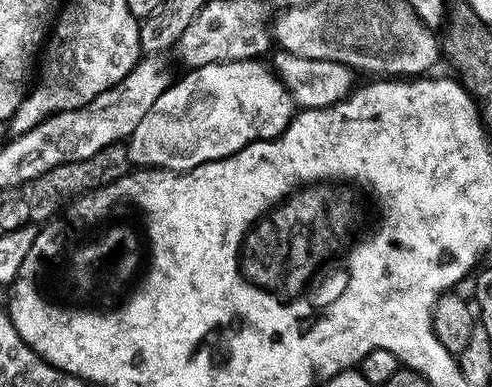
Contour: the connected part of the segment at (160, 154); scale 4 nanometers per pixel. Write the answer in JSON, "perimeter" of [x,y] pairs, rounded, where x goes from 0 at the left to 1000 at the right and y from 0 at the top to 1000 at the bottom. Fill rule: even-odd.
{"perimeter":[[[516,150],[490,152],[480,160],[441,160],[417,165],[413,173],[396,178],[382,178],[374,202],[358,199],[341,222],[335,238],[327,238],[327,248],[319,248],[317,264],[311,266],[311,279],[303,279],[303,289],[295,289],[295,302],[287,310],[287,320],[278,320],[278,331],[270,331],[264,357],[256,359],[254,375],[258,380],[264,416],[283,434],[313,434],[319,439],[390,439],[419,419],[433,413],[449,413],[461,408],[470,398],[478,398],[486,388],[494,388],[506,372],[516,367],[537,367],[543,357],[565,357],[567,344],[573,341],[583,323],[591,318],[593,305],[604,292],[600,264],[591,253],[589,235],[583,233],[579,214],[567,204],[565,191],[549,168],[533,171],[533,158]]]}

